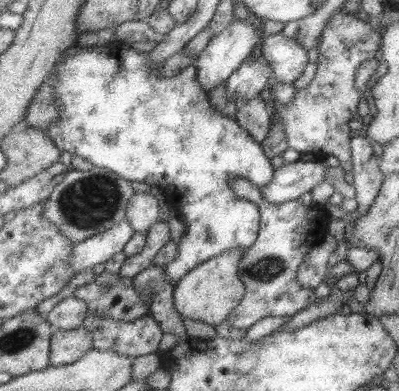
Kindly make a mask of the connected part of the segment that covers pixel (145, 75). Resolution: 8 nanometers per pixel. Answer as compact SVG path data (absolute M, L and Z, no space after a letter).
M122 42L116 43L112 49L103 46L86 46L80 47L80 51L73 56L70 56L62 64L57 64L55 68L56 74L56 89L58 101L62 104L62 117L57 123L50 127L49 133L54 143L61 149L77 155L92 163L93 166L108 168L111 172L115 172L121 178L129 181L144 182L148 186L156 185L161 187L169 196L169 202L173 208L177 208L183 216L185 216L185 233L181 236L179 244L179 253L173 260L173 263L165 266L168 272L168 279L174 283L178 283L185 275L188 275L194 268L200 267L201 264L212 260L213 257L222 256L225 252L235 249L250 250L256 241L256 236L259 234L260 228L260 212L256 209L252 201L245 200L237 196L233 192L232 181L243 178L253 182L258 189L267 188L267 184L272 182L275 175L273 167L269 163L269 156L261 148L259 142L254 139L252 133L247 128L241 126L236 117L225 116L223 112L213 106L209 91L205 90L199 81L198 68L195 64L183 69L178 75L165 77L162 76L162 66L156 66L150 62L148 52L140 52L130 47L129 44Z

